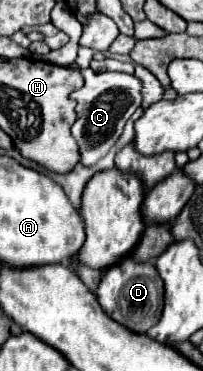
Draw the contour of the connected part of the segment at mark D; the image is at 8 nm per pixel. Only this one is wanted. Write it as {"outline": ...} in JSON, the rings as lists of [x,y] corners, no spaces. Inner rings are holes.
{"outline":[[[132,257],[122,259],[102,277],[102,283],[98,287],[98,303],[114,321],[126,325],[136,333],[146,333],[154,323],[158,323],[164,307],[164,283],[158,275],[156,265],[152,261],[142,263]]]}

